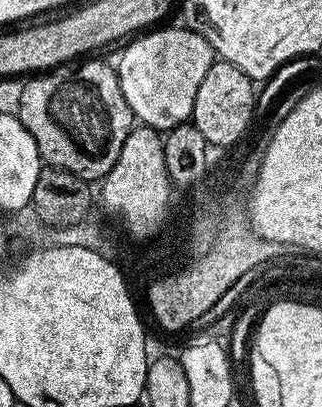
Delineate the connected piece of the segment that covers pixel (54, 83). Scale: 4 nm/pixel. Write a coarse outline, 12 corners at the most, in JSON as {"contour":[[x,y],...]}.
{"contour":[[93,59],[27,78],[16,114],[45,166],[106,178],[136,120]]}

